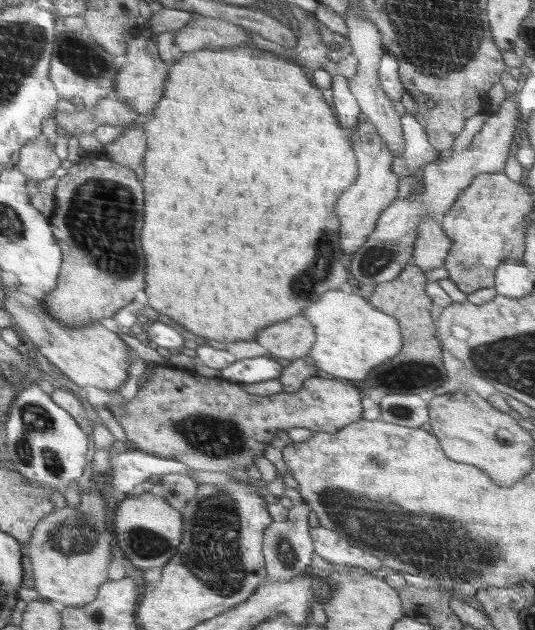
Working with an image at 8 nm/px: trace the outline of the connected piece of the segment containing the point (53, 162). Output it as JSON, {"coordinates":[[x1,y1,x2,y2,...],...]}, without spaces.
{"coordinates":[[42,133,28,141,20,152,18,167,32,179,35,187,50,183,62,166,62,158,51,144,51,138]]}

